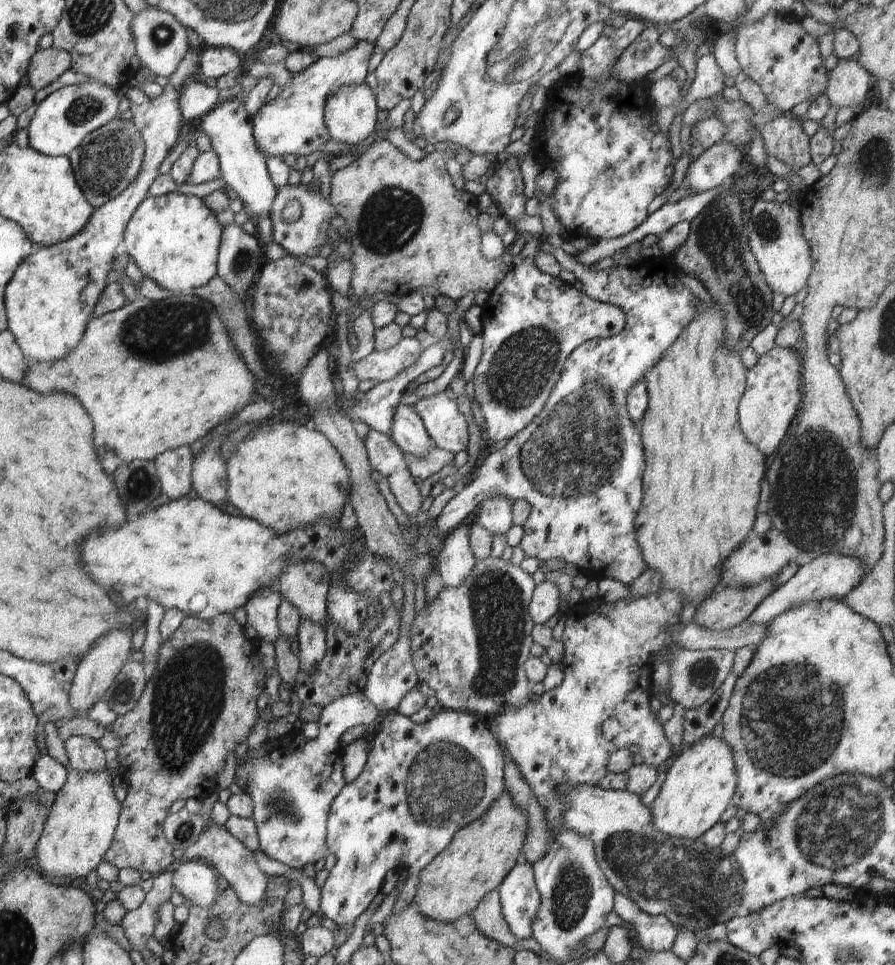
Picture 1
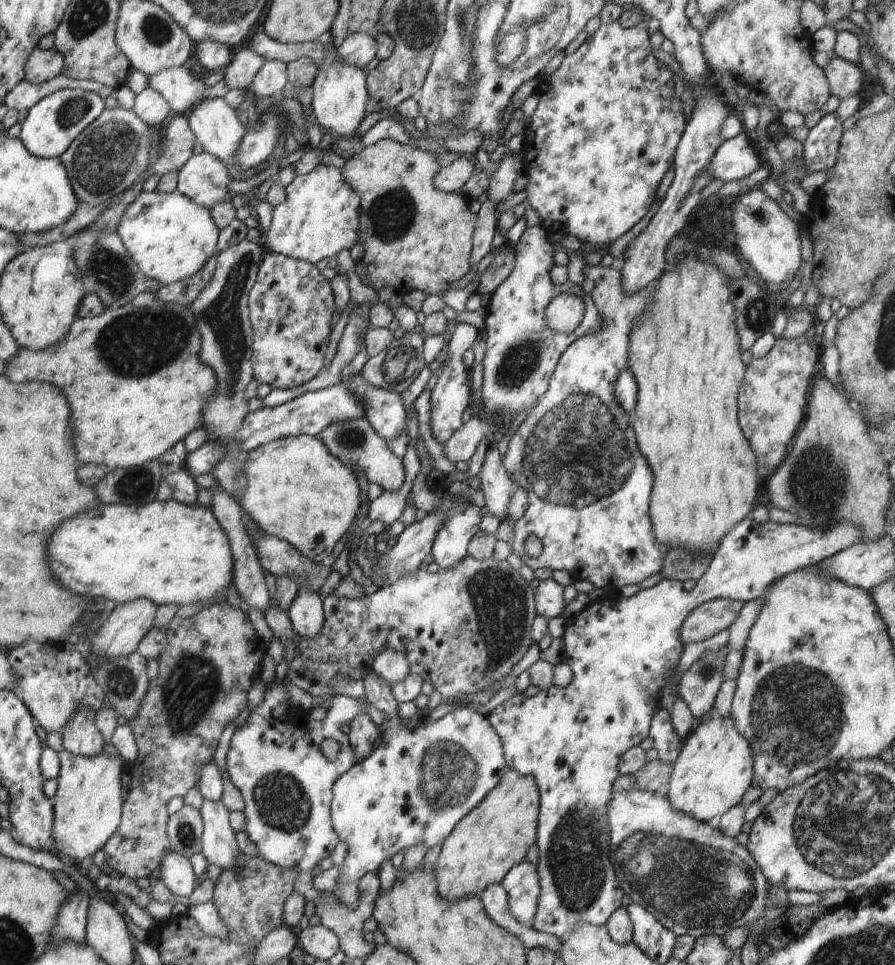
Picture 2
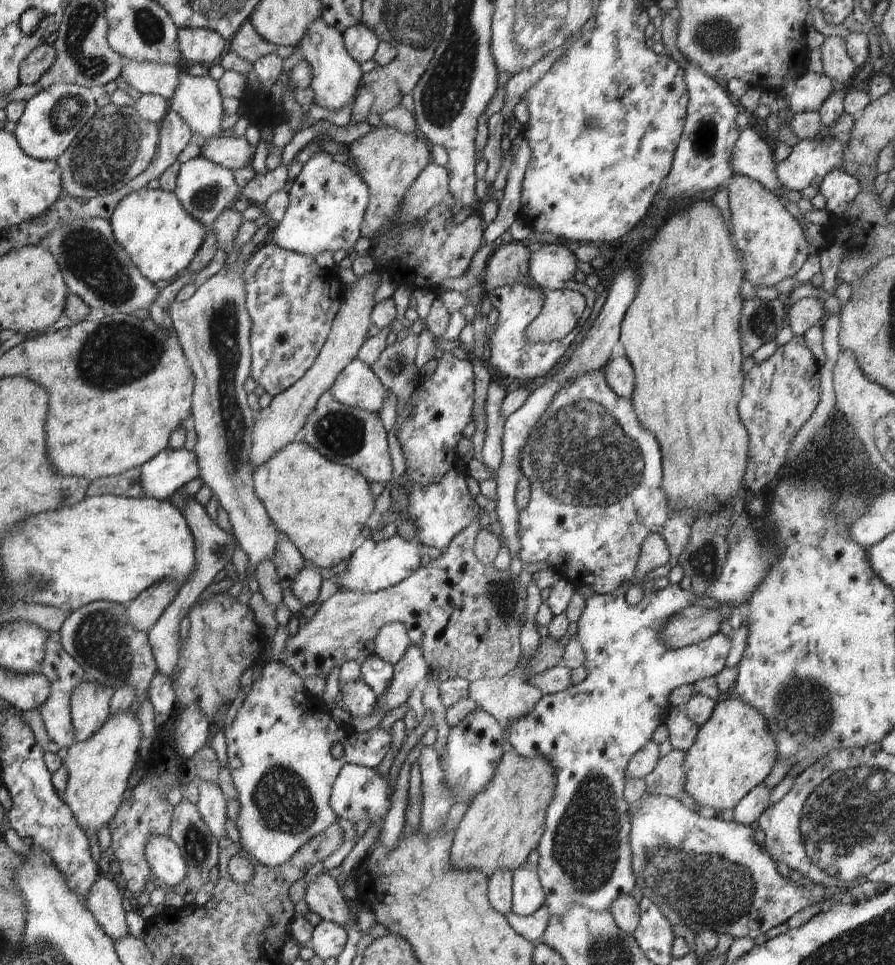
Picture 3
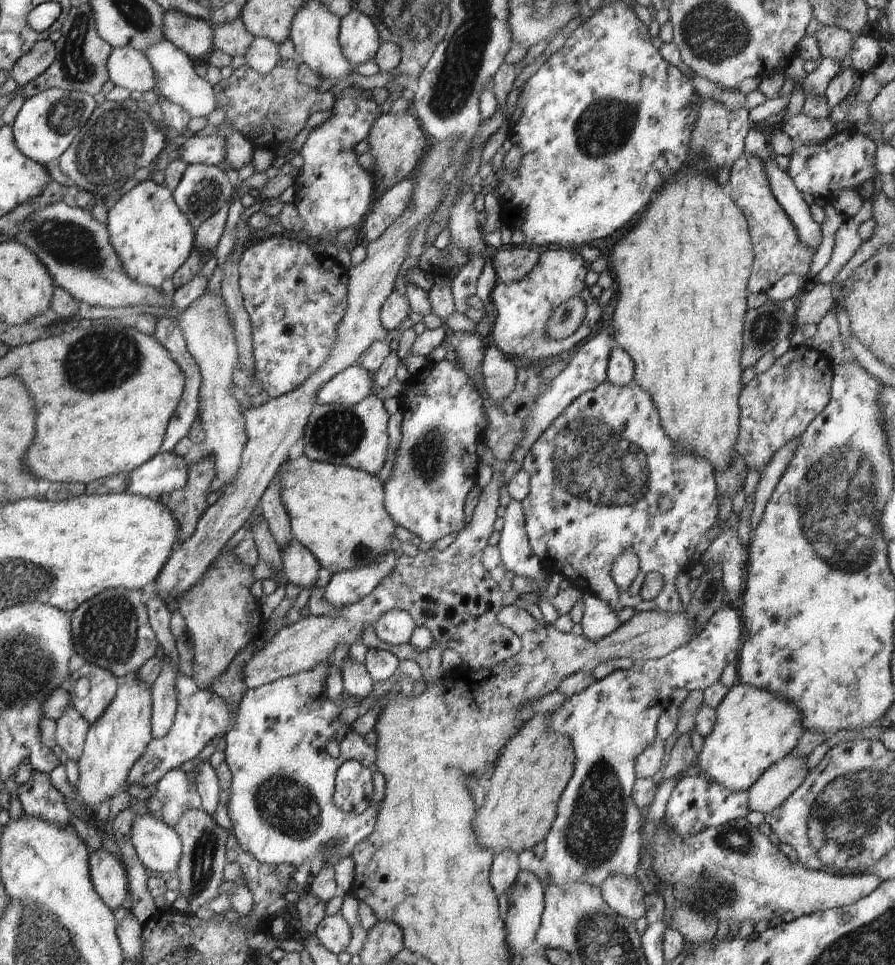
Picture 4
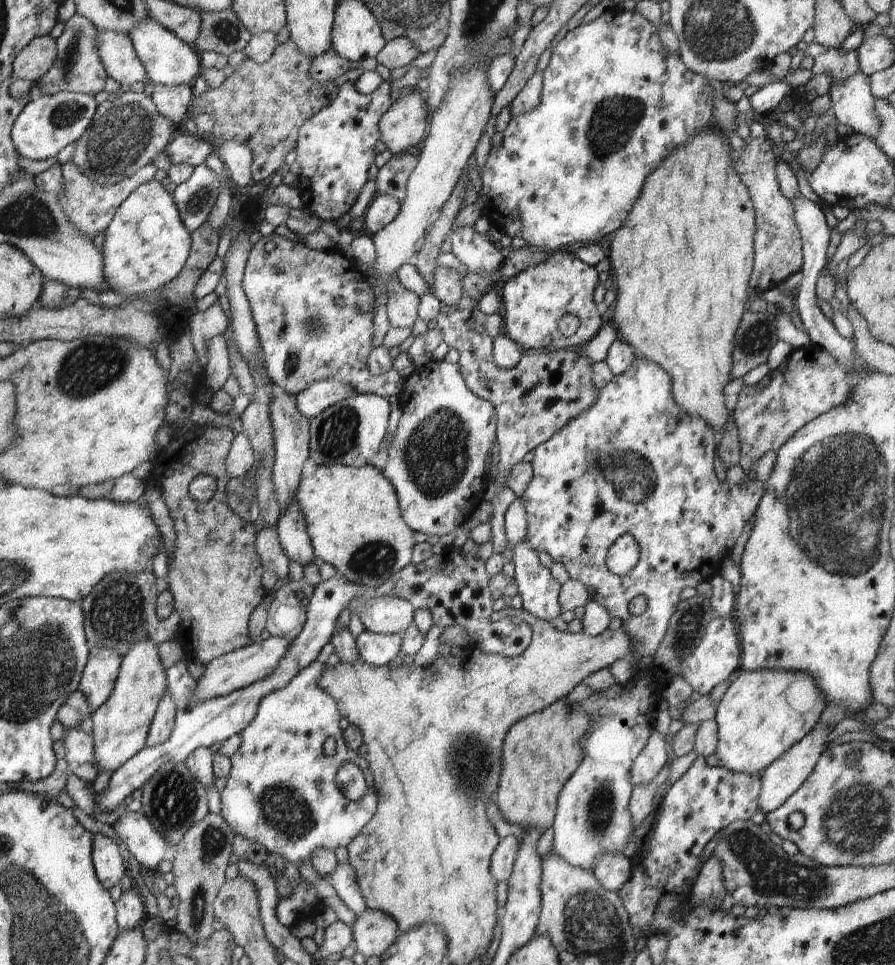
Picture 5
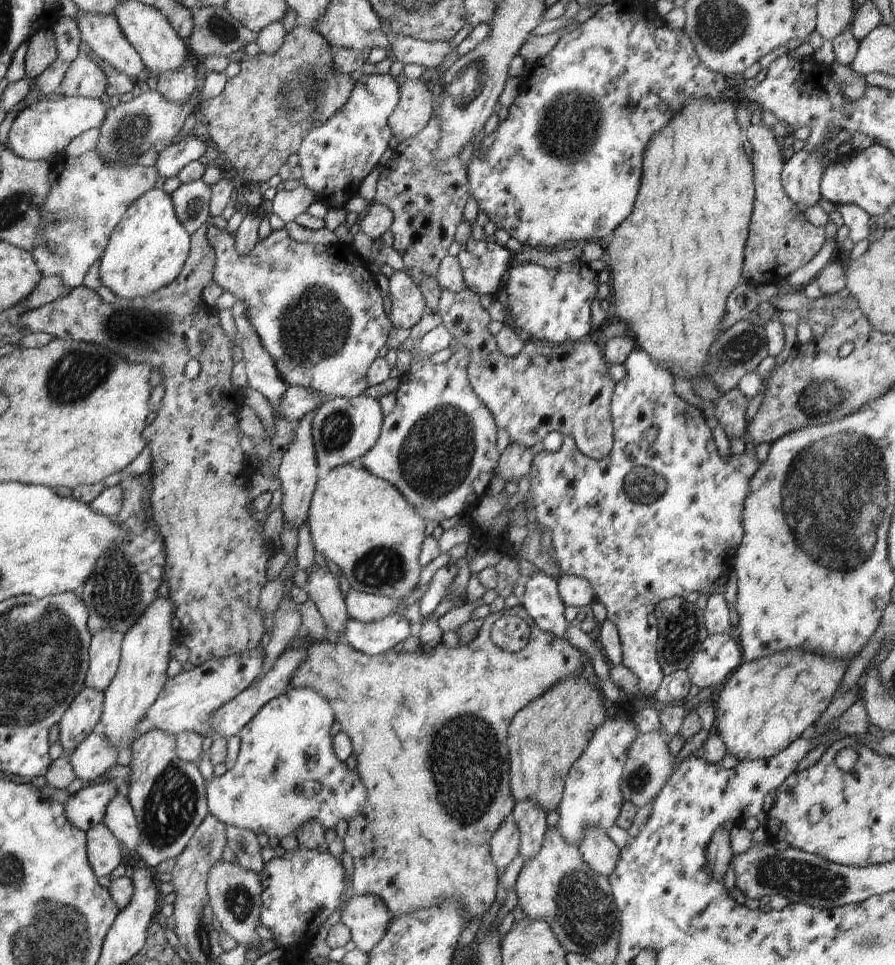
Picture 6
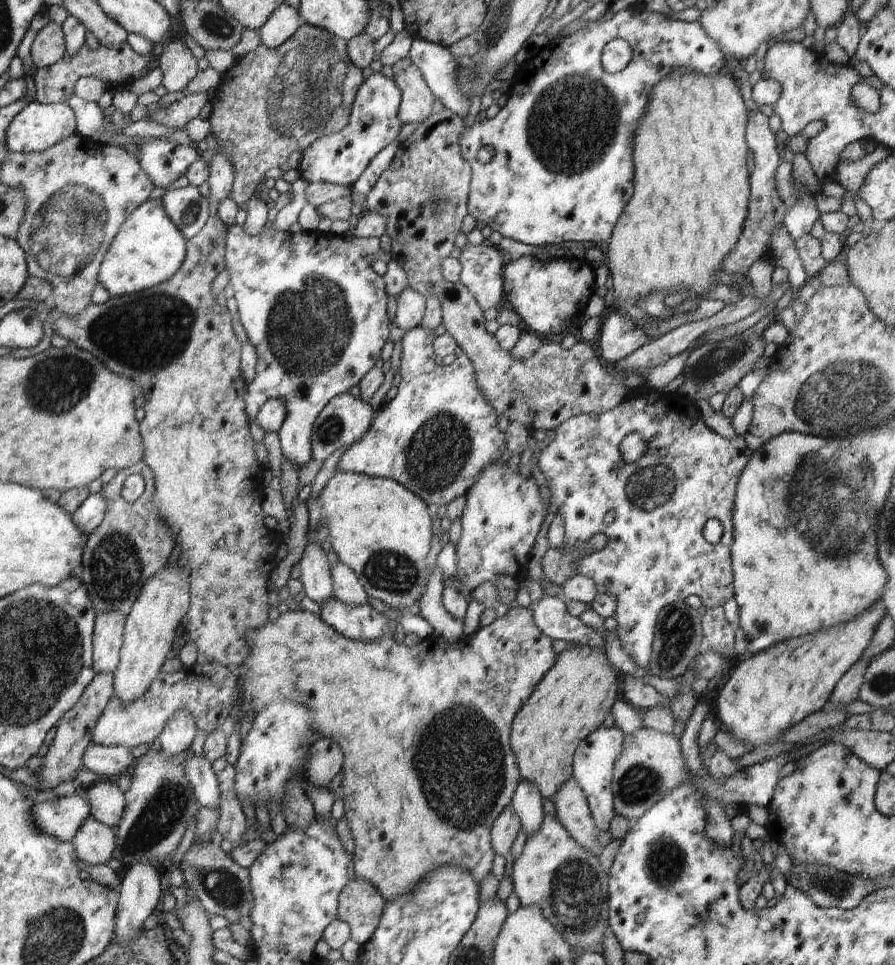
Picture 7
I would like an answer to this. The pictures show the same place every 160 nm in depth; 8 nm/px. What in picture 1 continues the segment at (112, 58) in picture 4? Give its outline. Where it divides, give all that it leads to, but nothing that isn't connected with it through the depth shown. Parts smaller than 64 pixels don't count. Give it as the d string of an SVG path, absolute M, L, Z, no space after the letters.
M194 76L188 77L179 90L179 107L185 124L194 119L202 119L218 104L220 91L206 83L196 81Z

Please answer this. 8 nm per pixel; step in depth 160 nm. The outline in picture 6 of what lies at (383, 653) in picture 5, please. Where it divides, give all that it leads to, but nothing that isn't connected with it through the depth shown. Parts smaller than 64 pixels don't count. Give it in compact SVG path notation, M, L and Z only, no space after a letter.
M400 613L382 617L379 621L360 622L348 617L341 640L354 650L367 655L379 655L404 642L412 634L410 623Z

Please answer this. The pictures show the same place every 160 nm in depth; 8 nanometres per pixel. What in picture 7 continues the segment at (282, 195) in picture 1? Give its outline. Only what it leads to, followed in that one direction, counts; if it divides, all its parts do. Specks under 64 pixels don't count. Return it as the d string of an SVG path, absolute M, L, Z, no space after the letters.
M381 73L364 79L357 90L348 124L340 132L323 136L301 151L299 176L309 183L353 185L374 156L396 140L403 125L398 118L400 103L401 92L392 79Z

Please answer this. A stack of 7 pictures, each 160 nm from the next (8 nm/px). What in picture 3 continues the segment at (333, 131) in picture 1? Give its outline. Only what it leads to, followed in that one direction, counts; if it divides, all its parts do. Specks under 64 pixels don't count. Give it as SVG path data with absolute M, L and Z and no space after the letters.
M321 18L314 19L306 27L303 37L299 40L298 48L301 49L302 58L310 63L313 72L311 87L315 94L314 103L334 111L354 100L363 72L359 62L348 54L339 30L326 24Z

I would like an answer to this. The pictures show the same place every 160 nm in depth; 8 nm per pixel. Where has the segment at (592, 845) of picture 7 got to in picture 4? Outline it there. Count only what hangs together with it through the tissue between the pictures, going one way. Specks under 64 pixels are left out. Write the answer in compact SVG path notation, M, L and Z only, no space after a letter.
M623 874L608 875L599 887L606 904L619 915L634 922L645 916L646 893L635 874L632 877Z

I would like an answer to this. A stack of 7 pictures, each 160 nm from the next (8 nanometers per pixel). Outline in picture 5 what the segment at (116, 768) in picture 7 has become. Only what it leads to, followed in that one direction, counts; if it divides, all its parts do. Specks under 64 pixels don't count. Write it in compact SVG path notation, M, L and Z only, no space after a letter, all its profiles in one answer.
M91 717L83 720L77 727L65 730L63 739L68 772L90 786L100 774L94 756Z

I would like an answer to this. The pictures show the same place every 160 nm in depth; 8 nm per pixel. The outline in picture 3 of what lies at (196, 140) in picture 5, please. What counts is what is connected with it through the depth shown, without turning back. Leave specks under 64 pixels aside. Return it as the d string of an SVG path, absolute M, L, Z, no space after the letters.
M245 136L218 137L203 143L200 156L233 172L243 168L246 161L252 158L252 154L255 154L255 150L248 144Z

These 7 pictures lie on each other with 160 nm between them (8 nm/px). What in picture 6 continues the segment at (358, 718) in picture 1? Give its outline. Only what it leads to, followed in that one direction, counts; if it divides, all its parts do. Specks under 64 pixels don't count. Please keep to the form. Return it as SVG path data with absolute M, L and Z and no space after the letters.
M287 688L281 695L269 700L258 714L239 732L241 745L235 765L222 776L214 775L205 784L207 809L220 822L248 829L258 834L282 839L307 820L316 819L324 830L336 828L338 820L348 823L361 811L366 802L366 788L358 774L338 762L332 748L332 730L336 726L334 713L320 693L310 689Z

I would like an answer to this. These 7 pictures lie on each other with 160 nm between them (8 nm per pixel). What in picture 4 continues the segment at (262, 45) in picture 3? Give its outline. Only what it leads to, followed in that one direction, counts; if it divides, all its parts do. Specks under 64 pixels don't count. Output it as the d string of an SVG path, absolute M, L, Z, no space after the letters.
M242 17L235 18L227 23L212 24L213 48L224 52L228 56L244 56L254 40L246 30Z

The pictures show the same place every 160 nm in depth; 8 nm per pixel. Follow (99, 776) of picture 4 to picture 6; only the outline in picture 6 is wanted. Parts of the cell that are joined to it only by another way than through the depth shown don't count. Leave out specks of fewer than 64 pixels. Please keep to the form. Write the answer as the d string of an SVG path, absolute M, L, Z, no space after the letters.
M156 597L142 616L125 632L121 642L119 665L104 693L101 723L104 735L118 748L131 746L138 721L152 706L167 679L167 666L171 659L171 644L176 634L172 630L175 602L170 598Z

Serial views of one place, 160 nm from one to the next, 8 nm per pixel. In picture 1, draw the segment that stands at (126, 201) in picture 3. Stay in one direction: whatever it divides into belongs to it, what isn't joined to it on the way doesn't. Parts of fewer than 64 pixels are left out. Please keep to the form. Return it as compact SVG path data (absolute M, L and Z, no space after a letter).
M177 192L153 197L148 195L134 211L127 222L122 250L126 252L144 276L152 279L171 293L180 290L180 294L190 295L191 292L206 284L217 275L216 263L221 243L222 227L216 215L196 195L185 195Z

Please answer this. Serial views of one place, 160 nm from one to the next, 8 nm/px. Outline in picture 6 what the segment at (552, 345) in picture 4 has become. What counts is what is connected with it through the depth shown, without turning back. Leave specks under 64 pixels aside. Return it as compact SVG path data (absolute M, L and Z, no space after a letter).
M585 261L564 263L553 269L547 269L534 263L511 266L508 272L508 282L506 282L509 322L526 338L539 343L558 344L578 341L595 328L591 323L590 304L596 298L598 286L598 274L592 271Z

